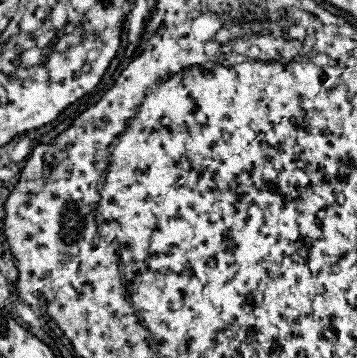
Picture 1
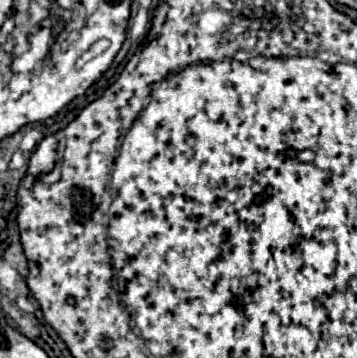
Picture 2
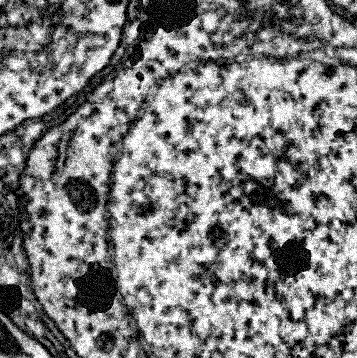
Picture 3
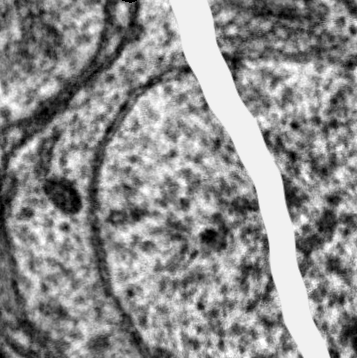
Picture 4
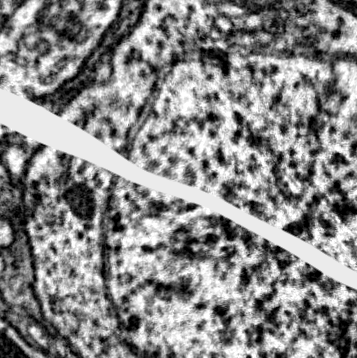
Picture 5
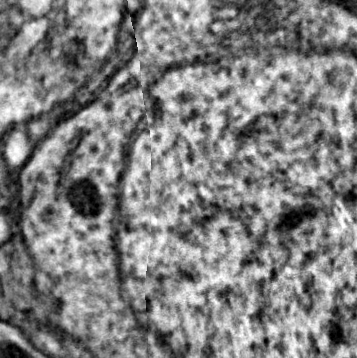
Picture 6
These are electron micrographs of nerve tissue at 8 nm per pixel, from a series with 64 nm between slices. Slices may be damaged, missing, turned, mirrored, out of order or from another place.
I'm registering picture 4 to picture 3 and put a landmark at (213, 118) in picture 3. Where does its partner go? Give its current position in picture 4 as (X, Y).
(198, 122)

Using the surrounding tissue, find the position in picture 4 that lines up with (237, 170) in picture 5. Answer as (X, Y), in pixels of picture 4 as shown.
(223, 177)

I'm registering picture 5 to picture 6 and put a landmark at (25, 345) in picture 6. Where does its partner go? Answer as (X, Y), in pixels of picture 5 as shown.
(21, 339)

